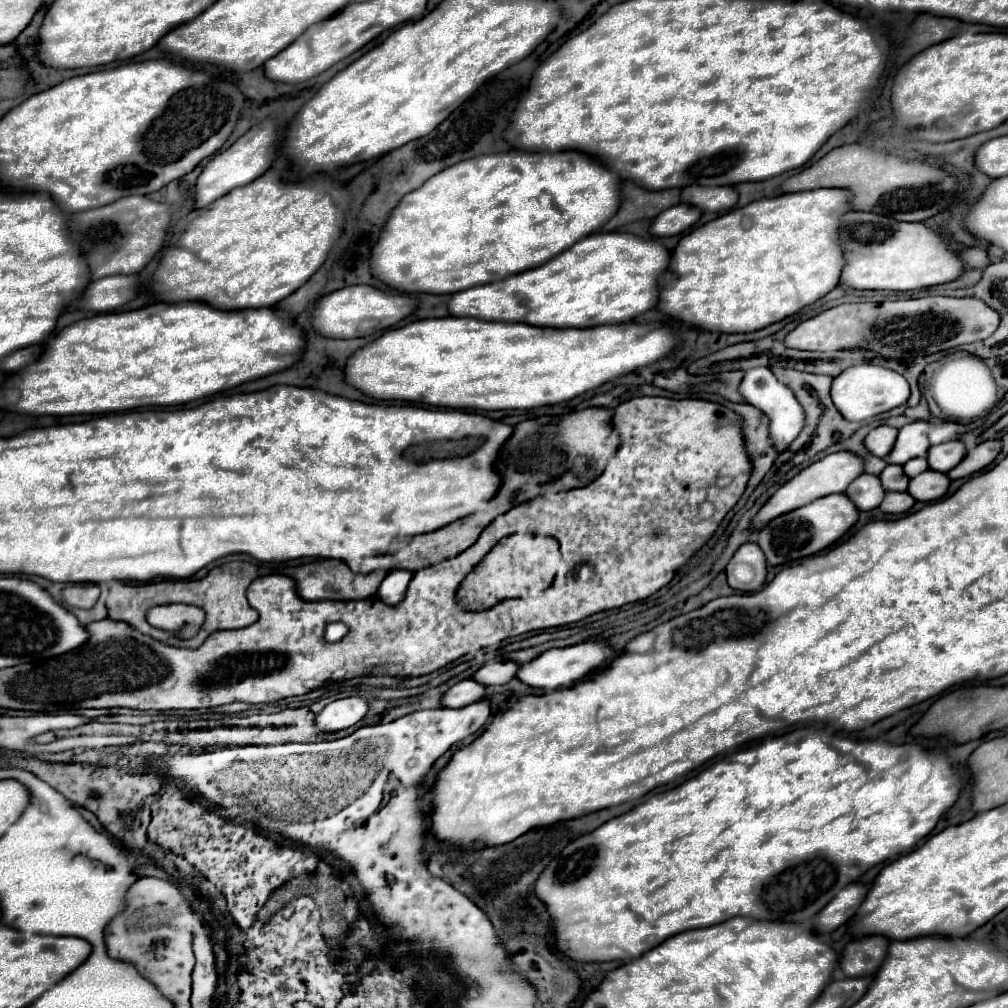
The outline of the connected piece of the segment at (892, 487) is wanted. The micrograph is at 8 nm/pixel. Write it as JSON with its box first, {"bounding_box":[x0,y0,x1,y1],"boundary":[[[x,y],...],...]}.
{"bounding_box":[880,463,910,491],"boundary":[[[892,463],[880,473],[880,481],[882,481],[886,491],[906,491],[910,479],[906,479],[902,465],[894,465]]]}

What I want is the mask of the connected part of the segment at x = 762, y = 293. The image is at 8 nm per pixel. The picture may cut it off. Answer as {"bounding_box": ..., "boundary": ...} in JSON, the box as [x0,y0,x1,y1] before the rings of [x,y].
{"bounding_box":[658,189,854,333],"boundary":[[[812,189],[812,191],[798,191],[798,193],[784,193],[778,197],[766,197],[760,201],[754,201],[746,207],[734,209],[726,215],[720,215],[718,219],[694,229],[690,235],[682,237],[678,247],[674,249],[674,263],[670,263],[669,271],[670,280],[663,283],[660,287],[660,295],[658,298],[658,309],[664,311],[670,317],[676,317],[678,321],[684,321],[692,327],[700,327],[706,331],[722,331],[722,333],[748,333],[748,331],[756,331],[762,327],[768,327],[776,321],[782,321],[788,315],[794,315],[796,311],[800,311],[806,305],[812,305],[814,301],[818,301],[820,297],[824,297],[826,293],[830,293],[838,283],[840,283],[840,275],[842,275],[842,267],[844,267],[844,253],[842,253],[842,245],[840,245],[840,223],[842,223],[842,213],[852,211],[854,207],[850,205],[854,199],[854,193],[850,193],[848,189]]]}

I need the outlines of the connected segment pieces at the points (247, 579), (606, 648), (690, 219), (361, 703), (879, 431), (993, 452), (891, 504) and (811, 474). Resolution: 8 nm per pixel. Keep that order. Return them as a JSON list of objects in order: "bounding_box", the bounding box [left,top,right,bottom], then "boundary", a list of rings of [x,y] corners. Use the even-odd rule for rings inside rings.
[{"bounding_box":[106,561,274,647],"boundary":[[[232,561],[224,563],[220,567],[214,567],[206,577],[202,579],[190,579],[190,581],[158,581],[158,583],[142,583],[142,585],[124,585],[124,583],[114,583],[110,587],[108,599],[106,599],[106,609],[108,617],[112,621],[124,621],[132,625],[136,631],[142,631],[144,635],[150,635],[152,639],[172,645],[172,647],[200,647],[204,639],[220,629],[242,629],[252,625],[258,619],[258,611],[252,609],[246,601],[246,587],[256,579],[266,573],[274,573],[274,567],[268,565],[256,565],[256,563],[246,563],[246,561]],[[168,603],[190,603],[198,605],[206,611],[206,621],[202,625],[202,631],[192,637],[174,643],[174,639],[160,639],[160,633],[150,633],[150,625],[146,623],[146,611],[154,605],[168,605]]]},{"bounding_box":[518,641,610,691],"boundary":[[[586,641],[586,643],[578,643],[572,647],[564,647],[564,649],[548,649],[534,661],[522,663],[518,669],[518,679],[530,687],[538,687],[546,691],[572,687],[578,681],[582,681],[586,675],[590,675],[594,669],[604,665],[608,655],[610,655],[610,645],[606,641]]]},{"bounding_box":[650,203,702,237],"boundary":[[[688,203],[674,205],[674,207],[662,211],[662,213],[656,217],[650,233],[652,233],[654,237],[678,235],[678,233],[686,231],[688,227],[692,227],[692,225],[700,219],[700,215],[702,215],[702,211],[700,211],[698,207],[688,205]]]},{"bounding_box":[318,697,368,731],"boundary":[[[346,697],[332,701],[318,715],[318,727],[324,731],[340,731],[356,725],[368,713],[368,701],[364,697]]]},{"bounding_box":[864,425,898,459],"boundary":[[[880,425],[880,427],[876,427],[876,429],[872,429],[868,433],[868,437],[864,439],[864,445],[876,457],[886,459],[890,455],[890,451],[892,451],[894,443],[896,443],[896,435],[898,435],[898,429],[890,427],[890,425]]]},{"bounding_box":[950,439,1002,479],"boundary":[[[992,439],[992,441],[984,441],[980,445],[976,445],[962,463],[958,463],[958,467],[954,467],[950,471],[950,479],[964,479],[964,477],[970,477],[978,471],[982,471],[984,467],[988,467],[996,455],[1000,453],[1002,449],[1002,443],[998,439]]]},{"bounding_box":[880,493,914,515],"boundary":[[[888,493],[880,505],[880,509],[884,513],[892,513],[892,515],[900,515],[912,509],[914,505],[914,497],[910,493]]]},{"bounding_box":[752,451,864,533],"boundary":[[[836,451],[836,453],[826,455],[824,459],[808,465],[798,475],[794,475],[790,481],[786,481],[782,487],[778,487],[778,491],[762,505],[762,509],[752,519],[754,533],[758,533],[772,519],[776,519],[776,517],[780,517],[784,513],[790,513],[790,511],[794,511],[798,507],[804,507],[806,503],[812,503],[812,501],[816,501],[820,497],[826,497],[826,495],[832,495],[832,493],[844,493],[846,487],[862,473],[864,473],[864,459],[858,457],[856,453],[852,453],[852,451]]]}]

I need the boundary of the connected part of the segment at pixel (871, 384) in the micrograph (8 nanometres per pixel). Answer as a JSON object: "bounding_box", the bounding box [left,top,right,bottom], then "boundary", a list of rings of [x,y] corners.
{"bounding_box":[830,363,910,421],"boundary":[[[862,363],[862,365],[852,365],[844,369],[838,377],[834,377],[830,395],[832,395],[836,409],[846,421],[864,421],[884,411],[890,411],[898,405],[904,405],[906,399],[910,397],[910,387],[908,387],[908,381],[896,371],[870,365],[870,363]]]}

